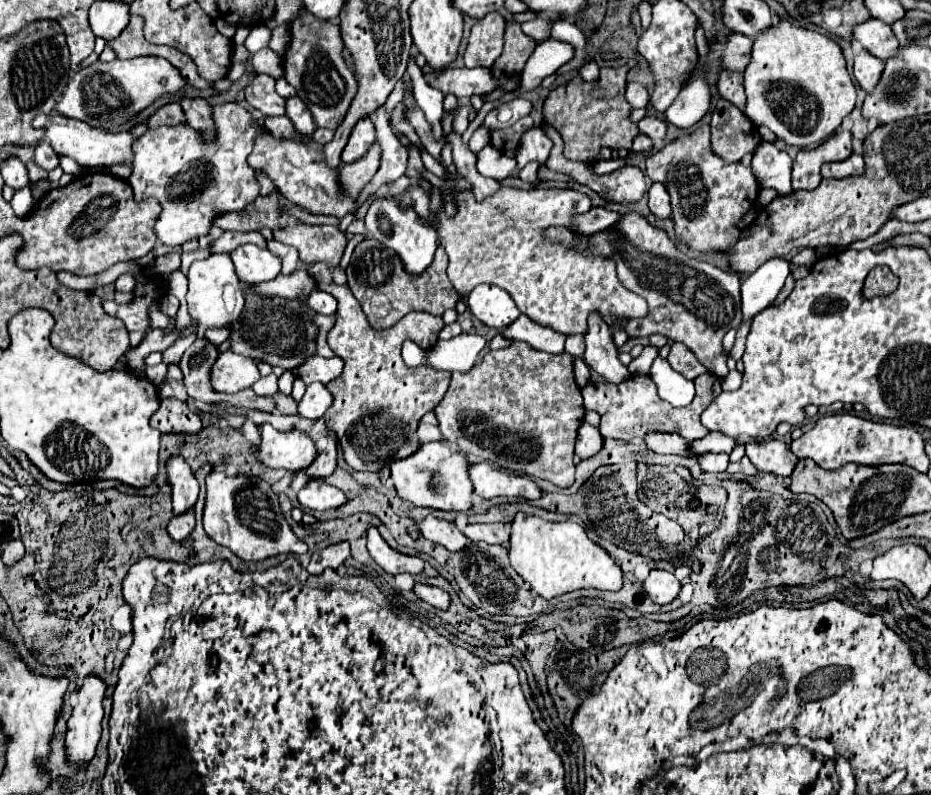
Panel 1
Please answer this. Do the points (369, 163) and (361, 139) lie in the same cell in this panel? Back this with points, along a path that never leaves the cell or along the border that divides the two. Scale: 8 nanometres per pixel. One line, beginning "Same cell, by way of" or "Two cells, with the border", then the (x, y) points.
Two cells, with the border (342, 164), (358, 161), (377, 140)

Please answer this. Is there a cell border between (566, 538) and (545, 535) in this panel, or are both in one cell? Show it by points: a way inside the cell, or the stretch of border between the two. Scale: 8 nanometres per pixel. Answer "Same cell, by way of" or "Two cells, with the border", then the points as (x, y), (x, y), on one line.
Same cell, by way of (555, 535)

